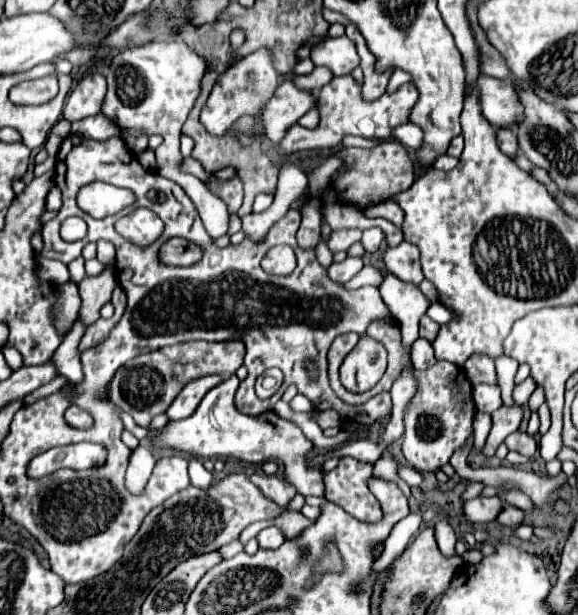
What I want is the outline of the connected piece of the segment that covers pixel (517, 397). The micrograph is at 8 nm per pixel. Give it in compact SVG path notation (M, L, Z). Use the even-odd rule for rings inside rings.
M527 378L523 380L521 384L515 384L515 390L513 390L513 400L519 404L519 406L525 406L525 402L529 400L529 394L535 390L535 382L533 378Z

